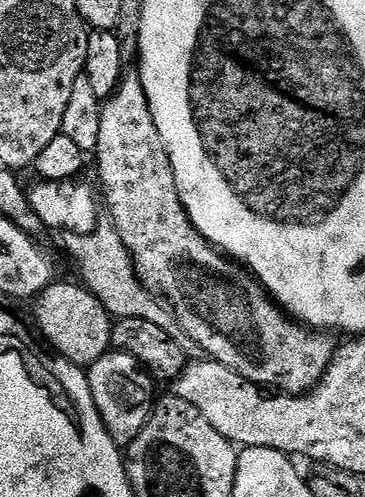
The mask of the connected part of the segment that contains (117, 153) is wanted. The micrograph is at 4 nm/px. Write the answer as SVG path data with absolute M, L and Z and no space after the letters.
M128 70L120 79L120 84L113 90L111 96L103 101L100 109L100 125L98 126L98 146L94 153L96 159L96 168L100 171L100 184L102 189L102 200L108 203L107 215L110 217L112 227L122 238L122 242L126 246L126 250L132 255L132 264L136 267L136 276L144 283L144 287L159 294L166 301L172 313L178 318L178 322L182 326L182 330L186 330L186 334L190 334L190 338L194 342L198 342L198 346L202 346L205 357L218 361L222 366L226 366L230 370L234 370L234 374L242 374L242 378L246 378L250 382L261 385L269 390L279 390L284 394L299 394L308 392L316 387L316 383L324 377L326 371L332 365L332 355L335 354L338 344L327 331L317 330L307 327L298 320L293 320L271 296L265 292L259 280L252 275L251 272L245 270L237 261L224 255L220 249L215 248L212 243L201 234L198 229L192 225L190 218L186 214L186 210L180 201L180 195L176 189L174 182L174 172L170 166L170 160L164 149L162 138L158 134L158 126L154 126L154 118L150 114L150 106L146 98L146 90L142 86L142 78L139 71Z

